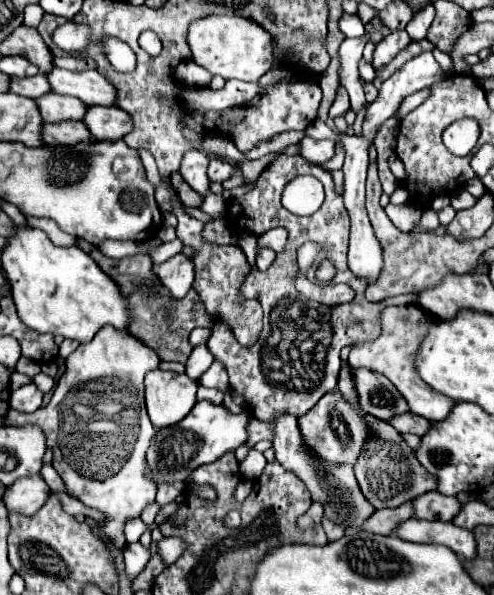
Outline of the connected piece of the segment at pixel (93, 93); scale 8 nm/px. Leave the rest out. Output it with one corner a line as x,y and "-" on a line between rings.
55,67
47,79
55,93
77,97
87,105
117,105
117,89
105,77
101,77
99,71
77,73

